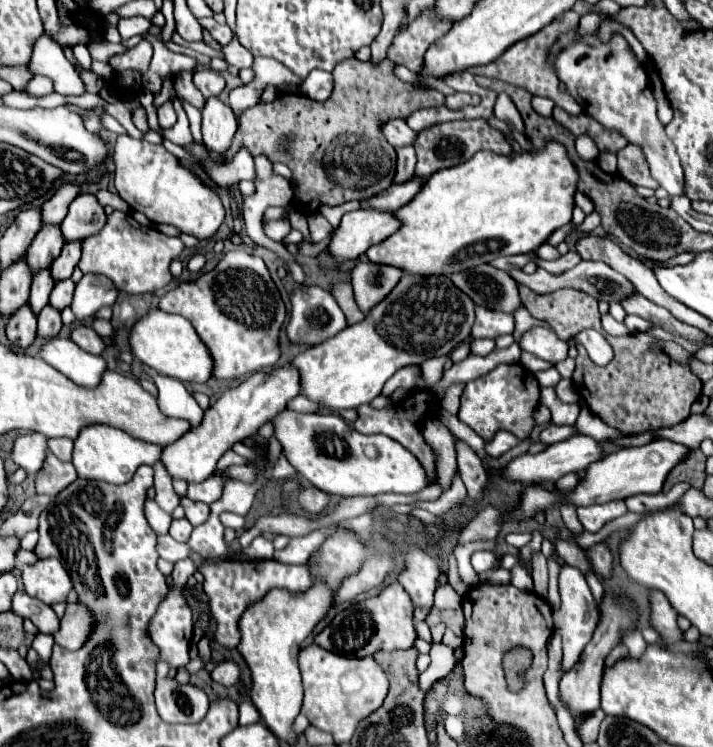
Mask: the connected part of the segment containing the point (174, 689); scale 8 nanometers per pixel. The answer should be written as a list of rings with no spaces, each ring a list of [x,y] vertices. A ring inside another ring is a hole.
[[[165,662],[157,664],[155,704],[167,724],[197,724],[209,710],[207,694],[193,684],[179,684],[171,678]]]

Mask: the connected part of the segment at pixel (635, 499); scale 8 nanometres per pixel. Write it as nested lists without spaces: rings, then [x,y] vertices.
[[[680,482],[673,486],[669,492],[662,491],[654,495],[639,494],[631,496],[625,500],[625,504],[629,511],[635,513],[657,510],[675,503],[689,488],[689,484]]]

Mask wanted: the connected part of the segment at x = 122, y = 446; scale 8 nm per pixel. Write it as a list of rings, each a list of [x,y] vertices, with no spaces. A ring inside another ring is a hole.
[[[93,424],[93,426],[85,426],[77,440],[75,440],[75,448],[73,448],[73,466],[79,474],[79,478],[87,478],[87,480],[103,480],[103,482],[111,482],[111,484],[125,484],[131,480],[131,476],[135,474],[135,470],[141,464],[155,464],[161,458],[163,446],[159,444],[149,444],[149,442],[141,442],[139,438],[129,436],[127,432],[113,428],[113,426],[105,426],[105,424]]]

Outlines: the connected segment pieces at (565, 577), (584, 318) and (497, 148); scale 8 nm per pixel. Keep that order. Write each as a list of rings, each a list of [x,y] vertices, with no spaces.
[[[561,566],[559,572],[559,596],[561,596],[561,608],[559,608],[559,618],[555,620],[555,632],[561,634],[563,638],[563,670],[567,672],[577,658],[581,656],[583,648],[591,642],[595,626],[597,626],[597,602],[587,586],[585,576],[581,570],[573,566]]]
[[[519,286],[519,296],[521,296],[521,302],[523,306],[529,310],[529,314],[537,320],[543,320],[551,326],[551,330],[555,330],[555,334],[561,338],[561,340],[569,340],[573,336],[577,336],[583,328],[595,328],[595,330],[601,330],[601,322],[599,322],[599,310],[597,310],[597,298],[593,298],[591,294],[585,294],[585,292],[579,292],[579,290],[573,290],[573,288],[561,288],[553,294],[545,294],[545,296],[539,296],[539,294],[533,294],[529,288],[525,286]]]
[[[457,120],[457,122],[445,122],[445,124],[437,124],[431,128],[425,128],[417,134],[415,142],[415,152],[417,152],[417,168],[415,174],[421,178],[429,178],[433,172],[443,170],[443,168],[451,168],[461,164],[463,160],[469,160],[475,152],[479,150],[491,150],[495,154],[511,154],[511,146],[505,140],[503,134],[499,134],[497,130],[491,130],[489,124],[485,120]]]

